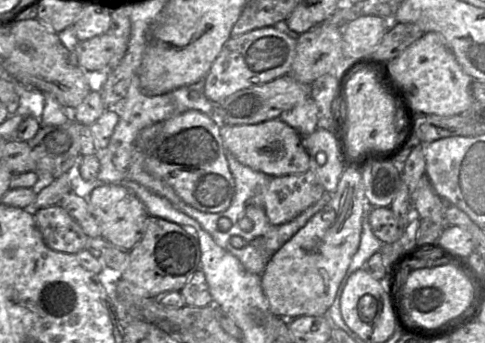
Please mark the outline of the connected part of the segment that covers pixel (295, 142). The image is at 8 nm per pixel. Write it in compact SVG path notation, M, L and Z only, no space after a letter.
M275 118L255 125L221 125L223 146L241 164L270 176L303 174L310 169L310 157L303 145L303 137L295 129Z

